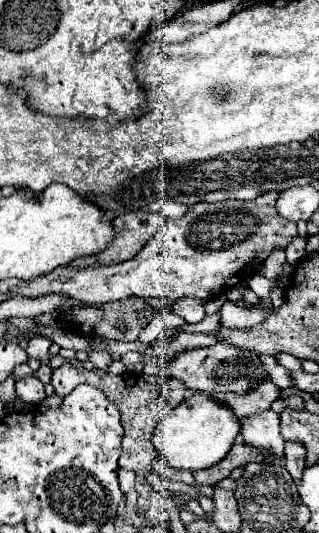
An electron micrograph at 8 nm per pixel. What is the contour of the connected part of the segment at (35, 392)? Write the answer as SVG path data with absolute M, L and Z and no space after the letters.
M24 376L16 380L16 396L26 404L40 404L46 398L44 384L36 376Z

